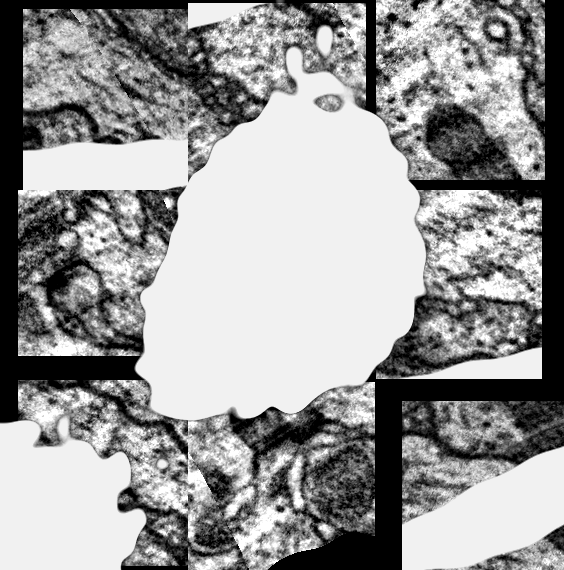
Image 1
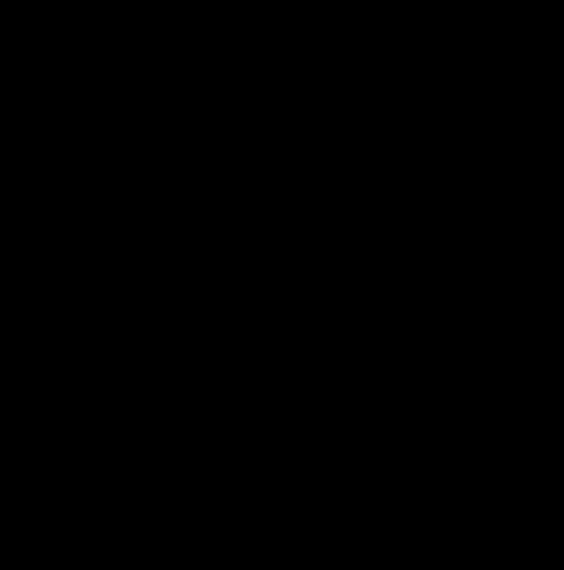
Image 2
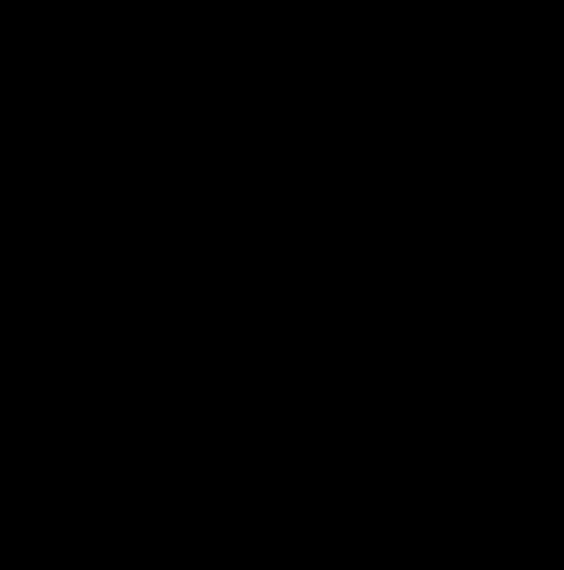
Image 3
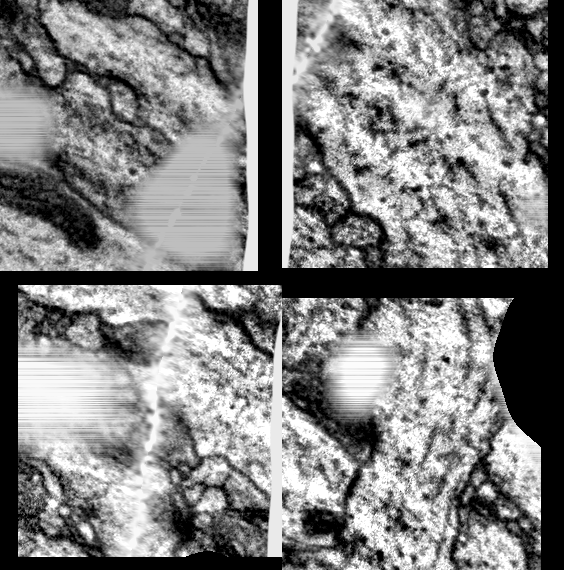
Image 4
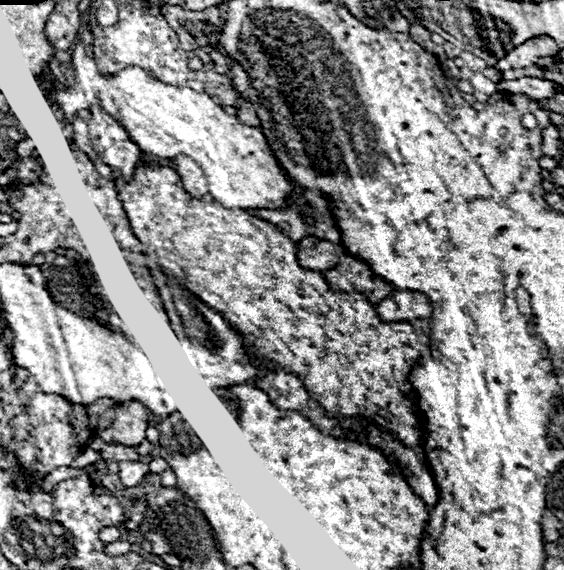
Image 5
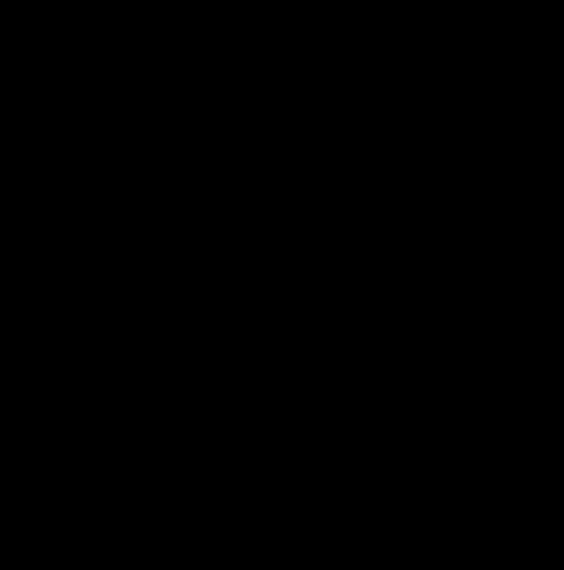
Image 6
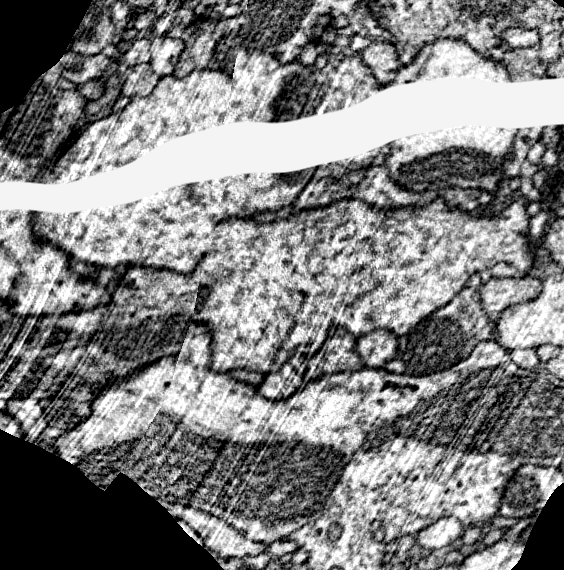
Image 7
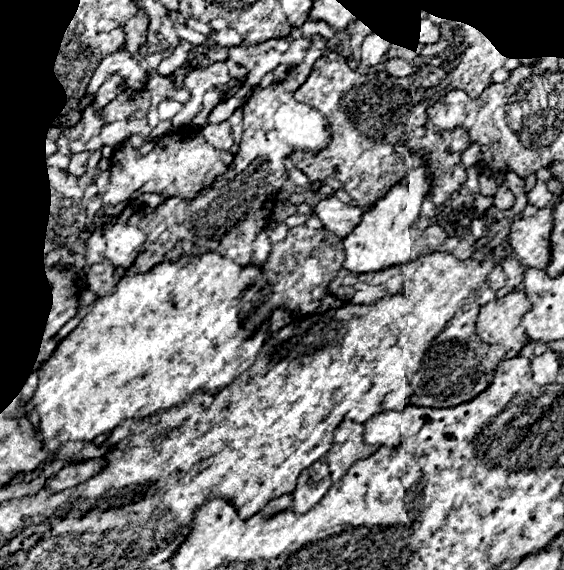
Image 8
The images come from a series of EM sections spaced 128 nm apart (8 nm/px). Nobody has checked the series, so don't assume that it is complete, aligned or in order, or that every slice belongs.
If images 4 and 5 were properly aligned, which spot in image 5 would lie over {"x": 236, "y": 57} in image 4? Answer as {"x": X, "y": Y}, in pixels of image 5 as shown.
{"x": 291, "y": 121}

